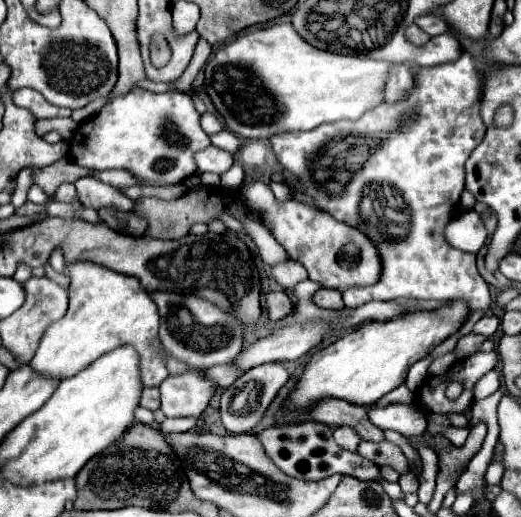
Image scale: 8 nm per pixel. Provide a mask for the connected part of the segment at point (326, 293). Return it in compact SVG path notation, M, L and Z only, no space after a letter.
M319 289L313 297L315 305L319 307L325 307L325 309L343 309L343 299L341 299L341 293L337 289Z

